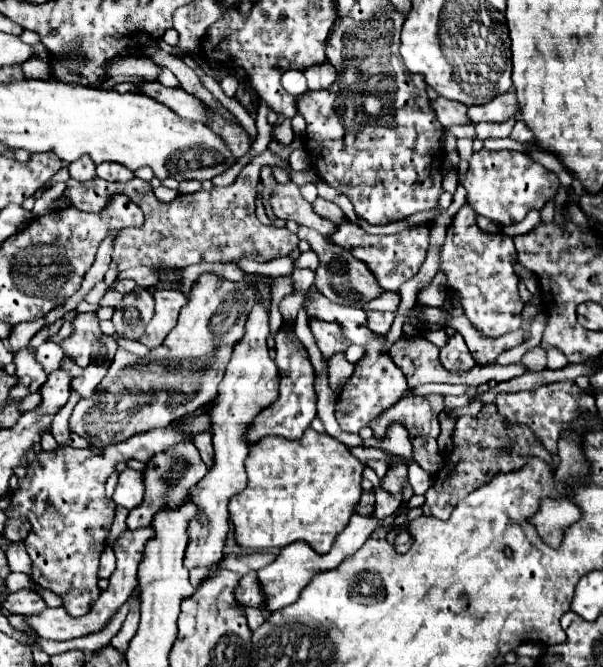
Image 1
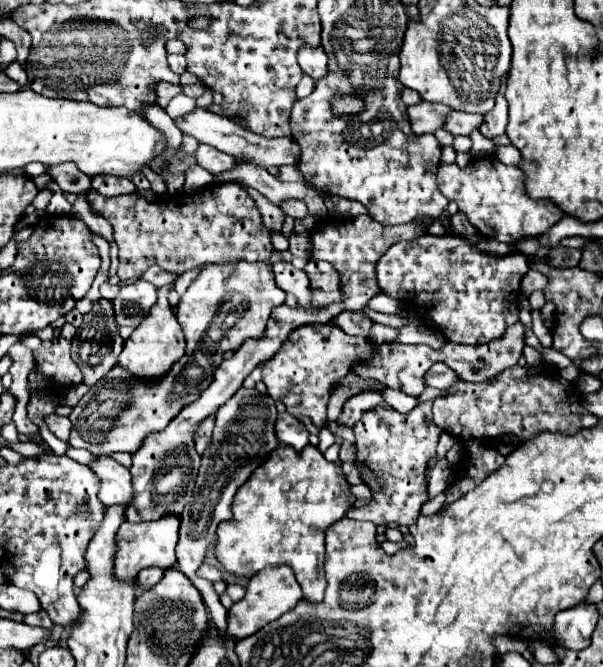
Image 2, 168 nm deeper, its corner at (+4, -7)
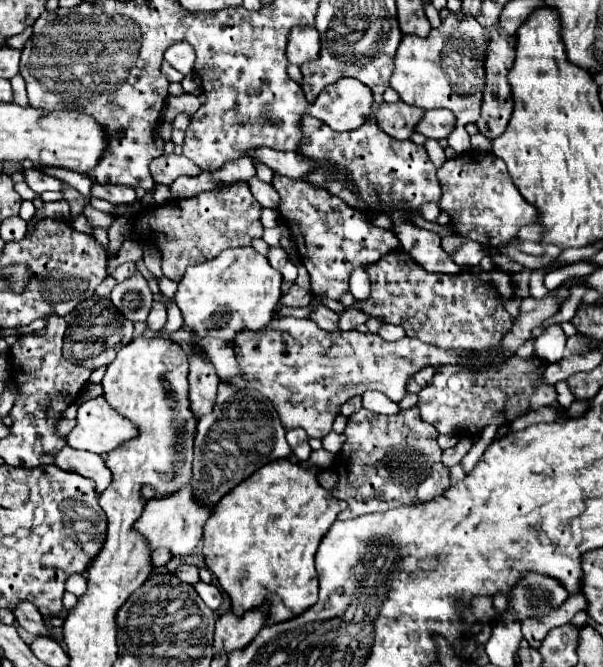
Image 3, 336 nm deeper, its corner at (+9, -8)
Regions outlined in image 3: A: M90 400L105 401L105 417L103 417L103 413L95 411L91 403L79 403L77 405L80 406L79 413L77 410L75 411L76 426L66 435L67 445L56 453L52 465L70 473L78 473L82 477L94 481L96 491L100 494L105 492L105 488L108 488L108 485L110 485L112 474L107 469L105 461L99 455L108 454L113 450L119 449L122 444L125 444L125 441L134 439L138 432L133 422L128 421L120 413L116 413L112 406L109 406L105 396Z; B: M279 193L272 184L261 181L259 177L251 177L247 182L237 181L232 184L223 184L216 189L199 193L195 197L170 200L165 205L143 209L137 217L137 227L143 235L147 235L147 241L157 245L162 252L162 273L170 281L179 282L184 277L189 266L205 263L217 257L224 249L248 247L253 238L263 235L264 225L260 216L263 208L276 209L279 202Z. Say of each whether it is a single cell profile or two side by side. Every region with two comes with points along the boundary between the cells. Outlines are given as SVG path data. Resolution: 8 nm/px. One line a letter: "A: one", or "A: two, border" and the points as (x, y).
A: two, border (67, 445), (89, 450), (98, 455)
B: two, border (247, 182), (250, 193), (263, 207)

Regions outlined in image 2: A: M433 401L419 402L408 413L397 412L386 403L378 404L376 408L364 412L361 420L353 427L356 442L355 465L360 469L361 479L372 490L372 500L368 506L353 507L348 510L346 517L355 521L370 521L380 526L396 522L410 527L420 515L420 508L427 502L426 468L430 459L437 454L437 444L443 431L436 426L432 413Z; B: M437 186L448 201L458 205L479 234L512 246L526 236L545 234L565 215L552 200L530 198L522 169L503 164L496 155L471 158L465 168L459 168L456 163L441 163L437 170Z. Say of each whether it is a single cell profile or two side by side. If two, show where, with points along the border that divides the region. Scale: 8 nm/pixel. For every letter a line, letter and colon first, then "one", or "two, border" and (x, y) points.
A: one
B: one

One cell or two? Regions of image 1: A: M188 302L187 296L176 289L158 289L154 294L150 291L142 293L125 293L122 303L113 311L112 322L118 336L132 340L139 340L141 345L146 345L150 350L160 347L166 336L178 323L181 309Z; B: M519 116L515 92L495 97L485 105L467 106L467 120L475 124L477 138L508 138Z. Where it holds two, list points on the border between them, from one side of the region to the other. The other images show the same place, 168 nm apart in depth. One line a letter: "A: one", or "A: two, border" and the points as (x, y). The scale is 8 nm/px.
A: two, border (153, 294), (153, 313), (144, 325), (139, 339)
B: two, border (517, 118), (511, 116), (500, 122), (481, 121), (475, 124)

